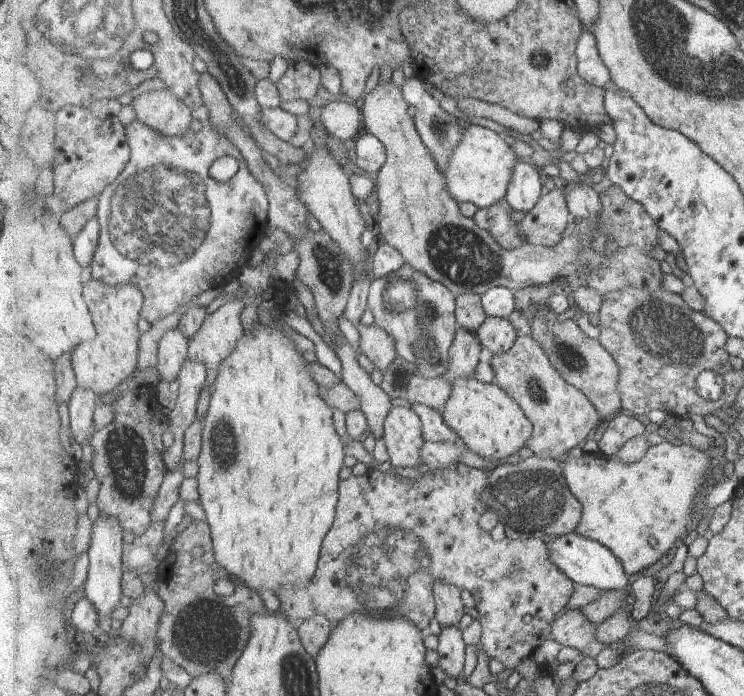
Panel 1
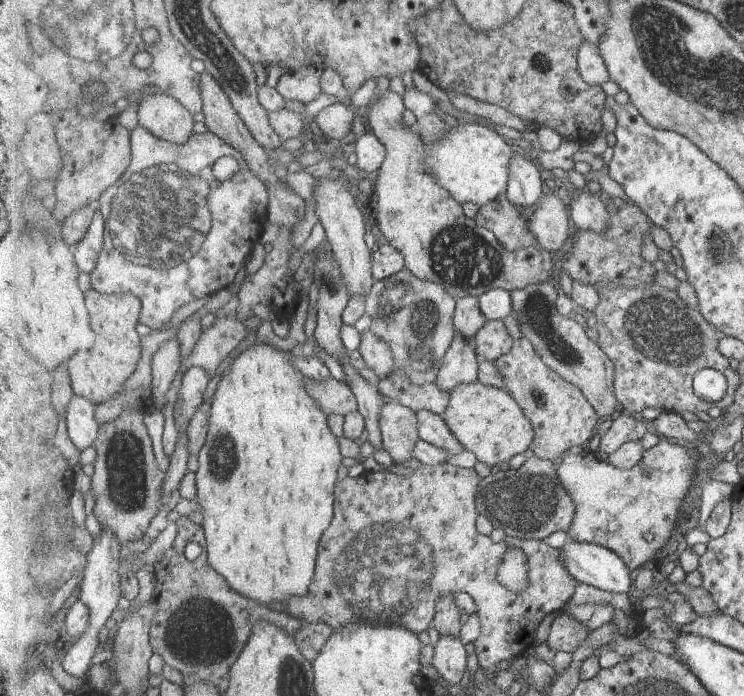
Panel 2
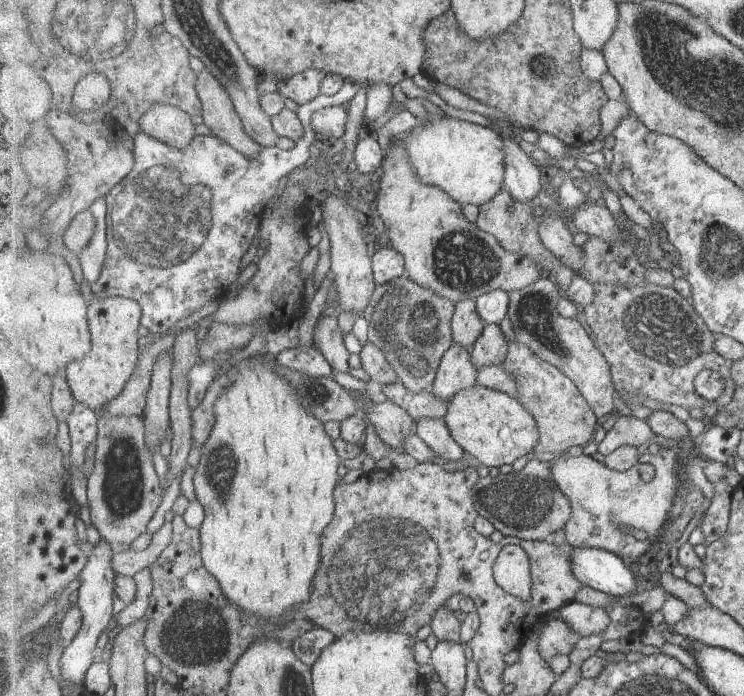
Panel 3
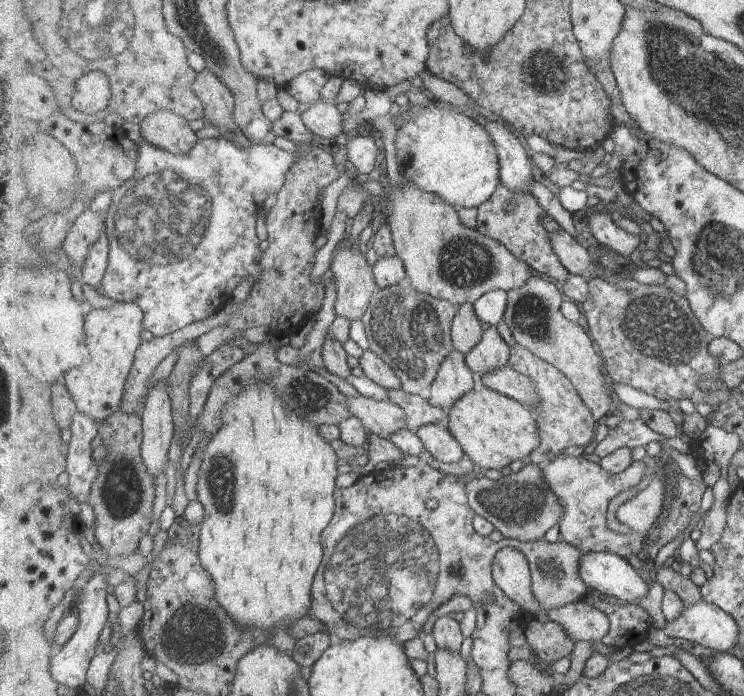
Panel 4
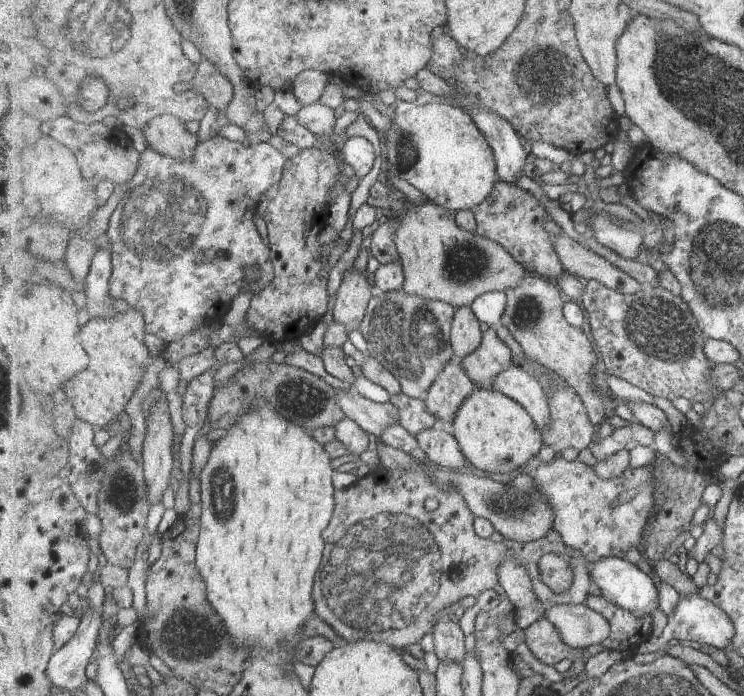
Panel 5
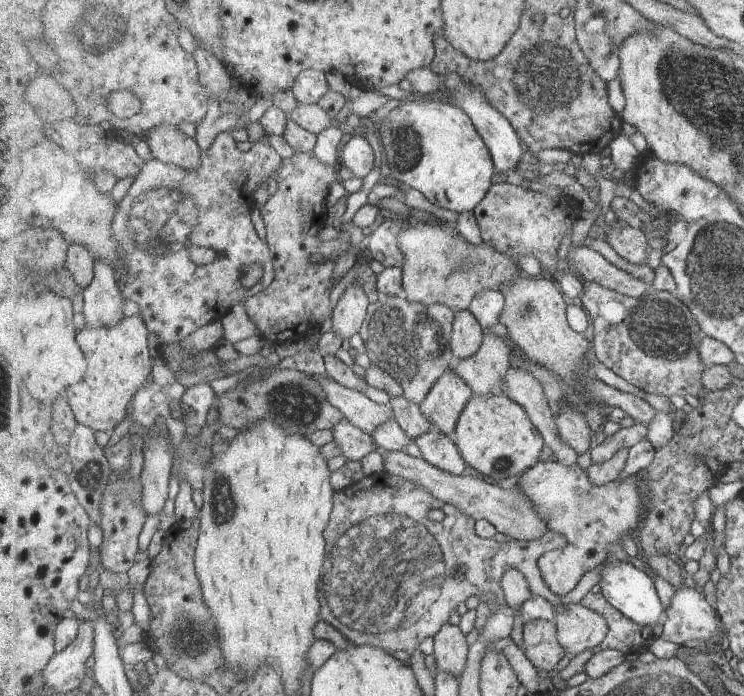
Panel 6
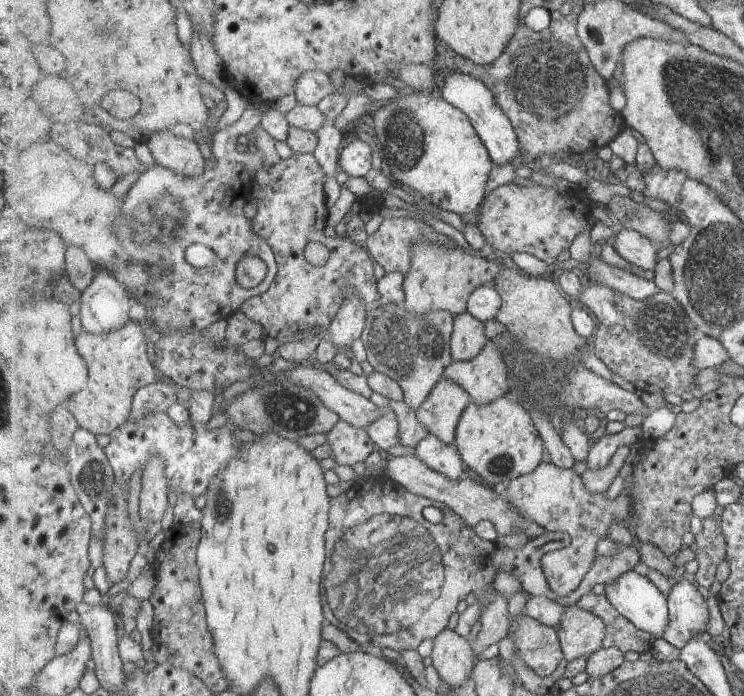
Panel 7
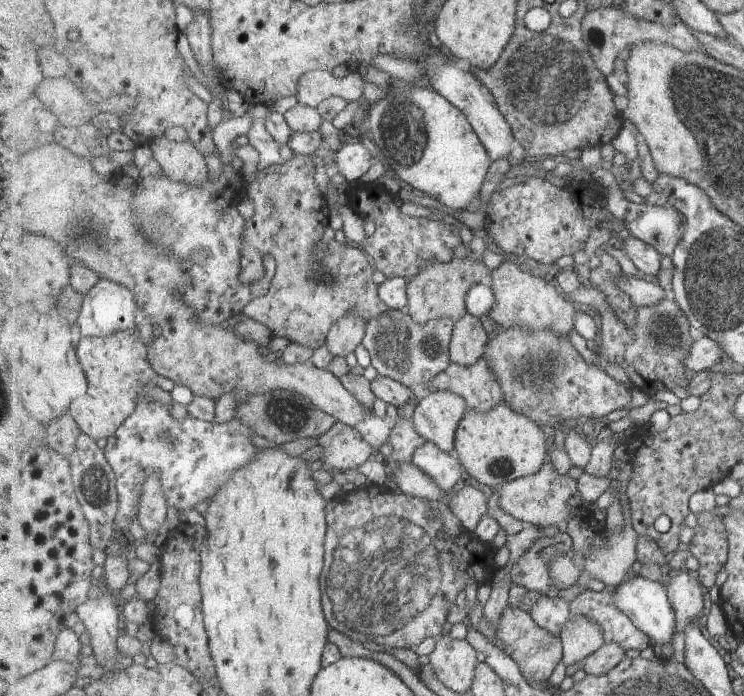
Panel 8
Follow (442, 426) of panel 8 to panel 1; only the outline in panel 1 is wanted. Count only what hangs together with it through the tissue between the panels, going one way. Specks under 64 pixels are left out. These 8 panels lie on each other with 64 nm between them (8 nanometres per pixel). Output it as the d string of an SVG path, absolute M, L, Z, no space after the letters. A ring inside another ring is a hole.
M461 327L457 332L456 343L449 351L449 370L445 372L445 377L451 383L458 378L471 378L478 364L486 357L479 336Z

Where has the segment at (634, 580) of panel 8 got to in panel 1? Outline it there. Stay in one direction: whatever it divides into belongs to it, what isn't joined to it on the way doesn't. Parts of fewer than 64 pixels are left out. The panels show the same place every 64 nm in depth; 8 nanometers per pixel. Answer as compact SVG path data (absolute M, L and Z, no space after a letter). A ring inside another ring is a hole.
M573 531L571 534L554 536L548 543L549 554L553 562L575 583L596 586L599 590L629 589L630 576L625 572L621 559L605 544L581 536Z

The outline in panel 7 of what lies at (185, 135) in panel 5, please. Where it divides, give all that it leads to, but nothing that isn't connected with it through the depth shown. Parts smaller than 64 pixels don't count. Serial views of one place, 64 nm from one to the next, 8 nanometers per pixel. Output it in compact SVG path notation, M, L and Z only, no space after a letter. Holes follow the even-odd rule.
M168 129L151 134L146 144L161 166L167 166L183 176L201 176L205 172L206 159L195 139L175 136Z

